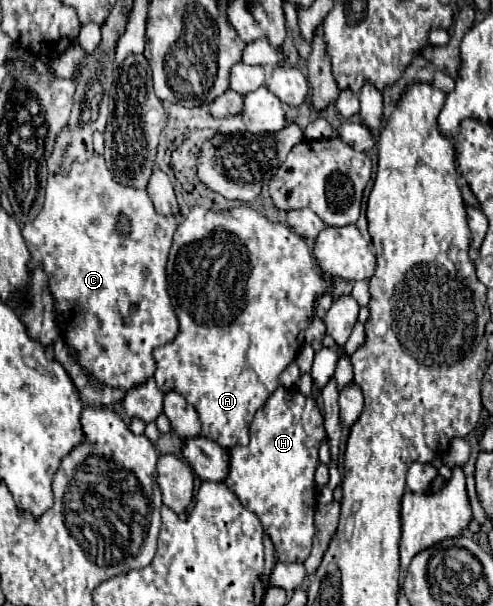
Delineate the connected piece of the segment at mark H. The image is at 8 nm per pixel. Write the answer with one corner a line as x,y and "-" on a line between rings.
277,387
269,401
255,413
249,425
249,445
229,451
229,475
225,485
233,489
241,505
257,513
269,535
277,561
303,563
313,545
315,513
315,469
319,465
319,445
327,439
323,413
317,397
303,395
299,389

